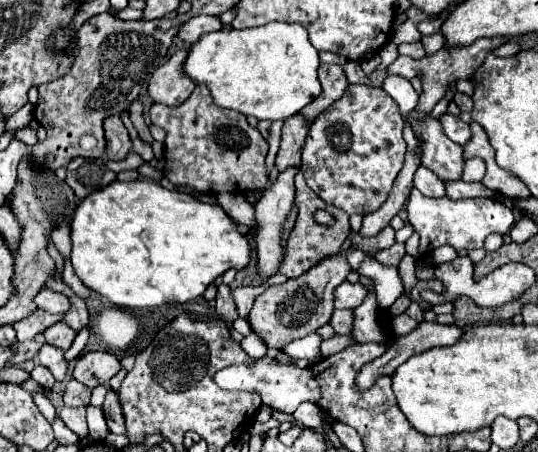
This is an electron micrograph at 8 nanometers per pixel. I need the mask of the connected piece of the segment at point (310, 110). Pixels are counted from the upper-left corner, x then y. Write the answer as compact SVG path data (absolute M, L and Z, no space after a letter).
M323 63L319 67L319 81L323 85L321 95L309 103L301 113L305 113L305 117L317 117L319 113L323 113L329 105L333 105L337 99L343 97L343 93L349 87L349 81L345 77L345 71L341 65L327 65Z

